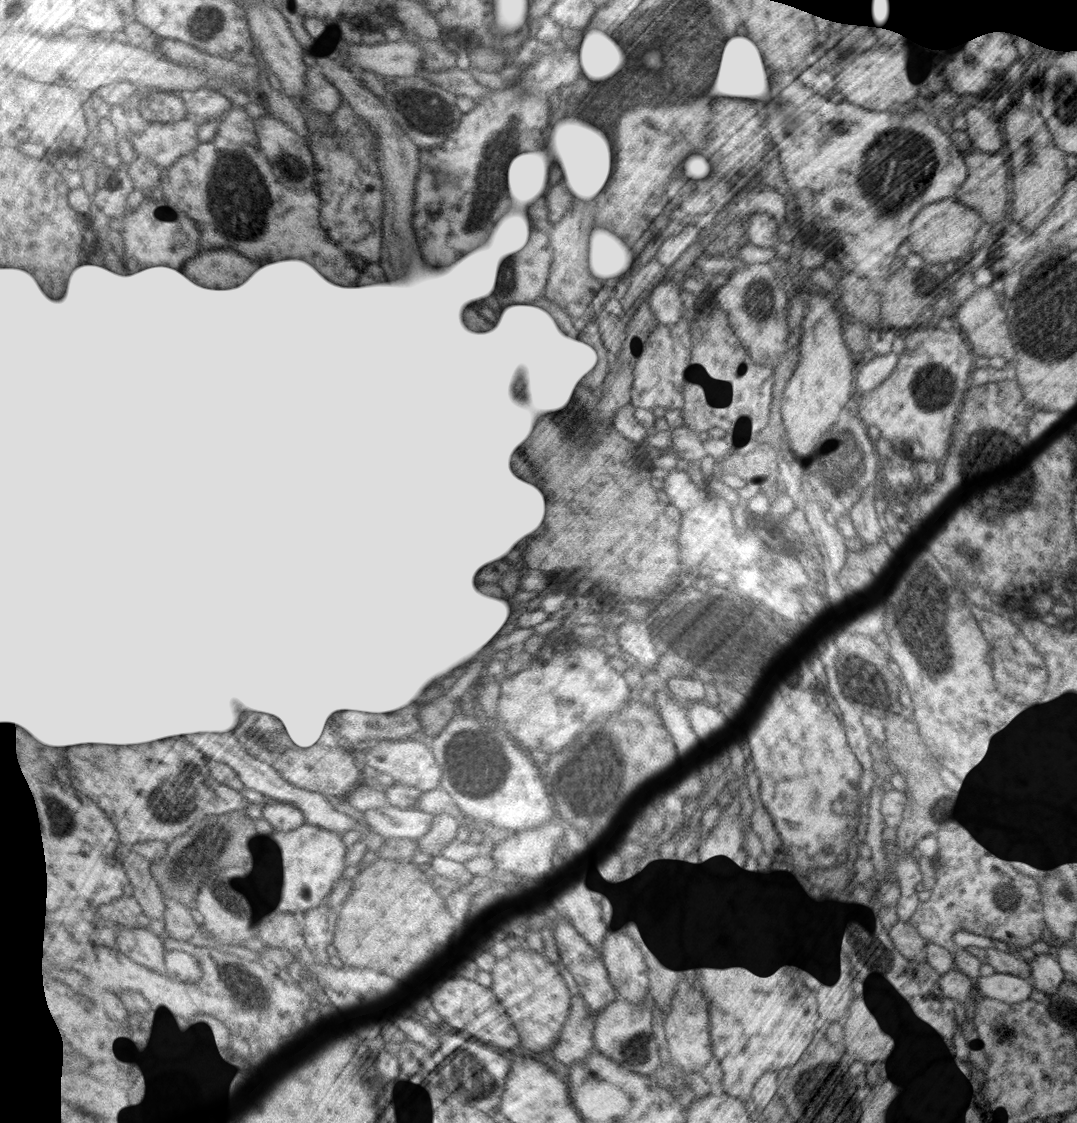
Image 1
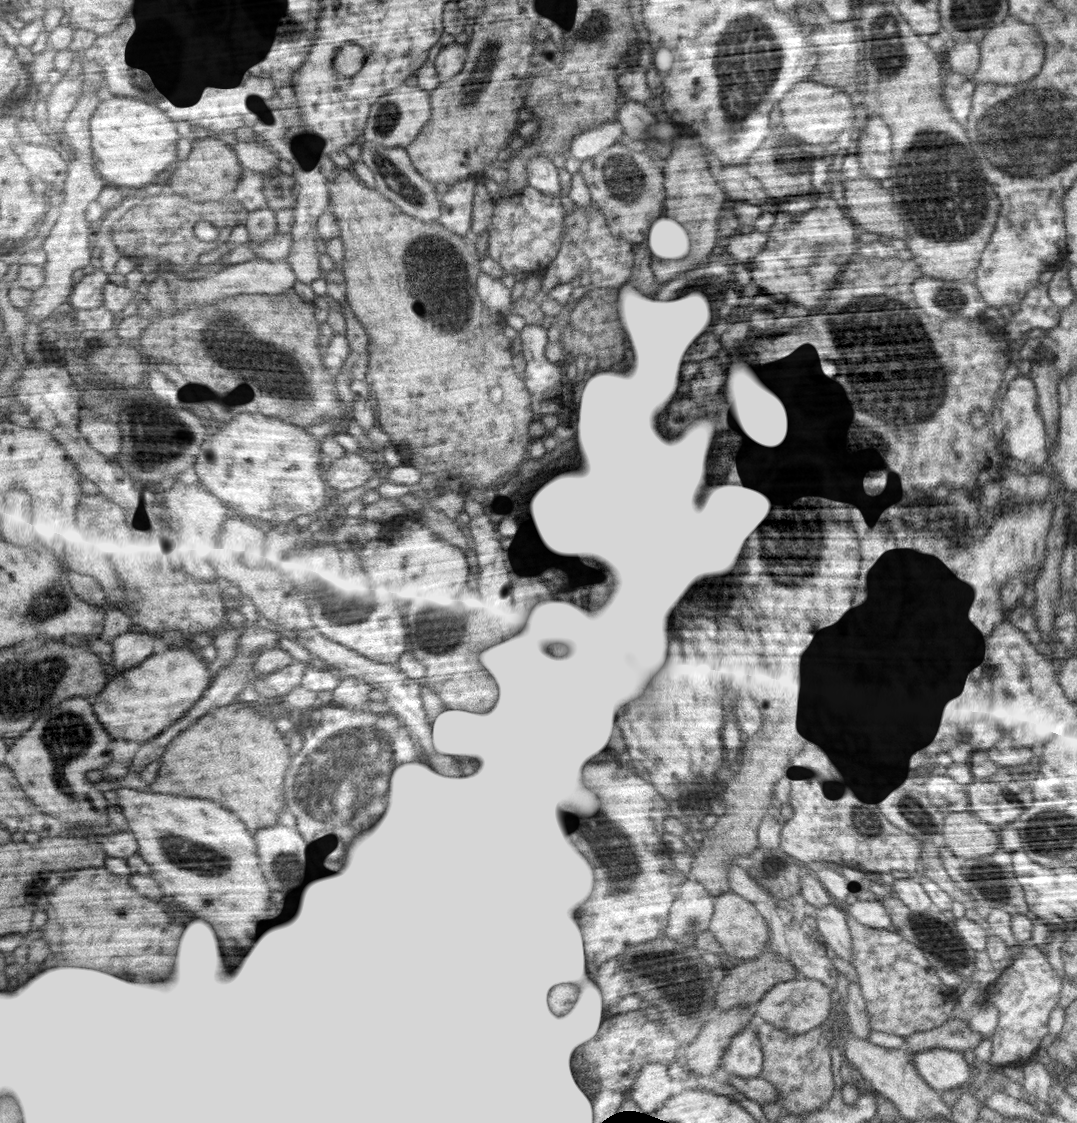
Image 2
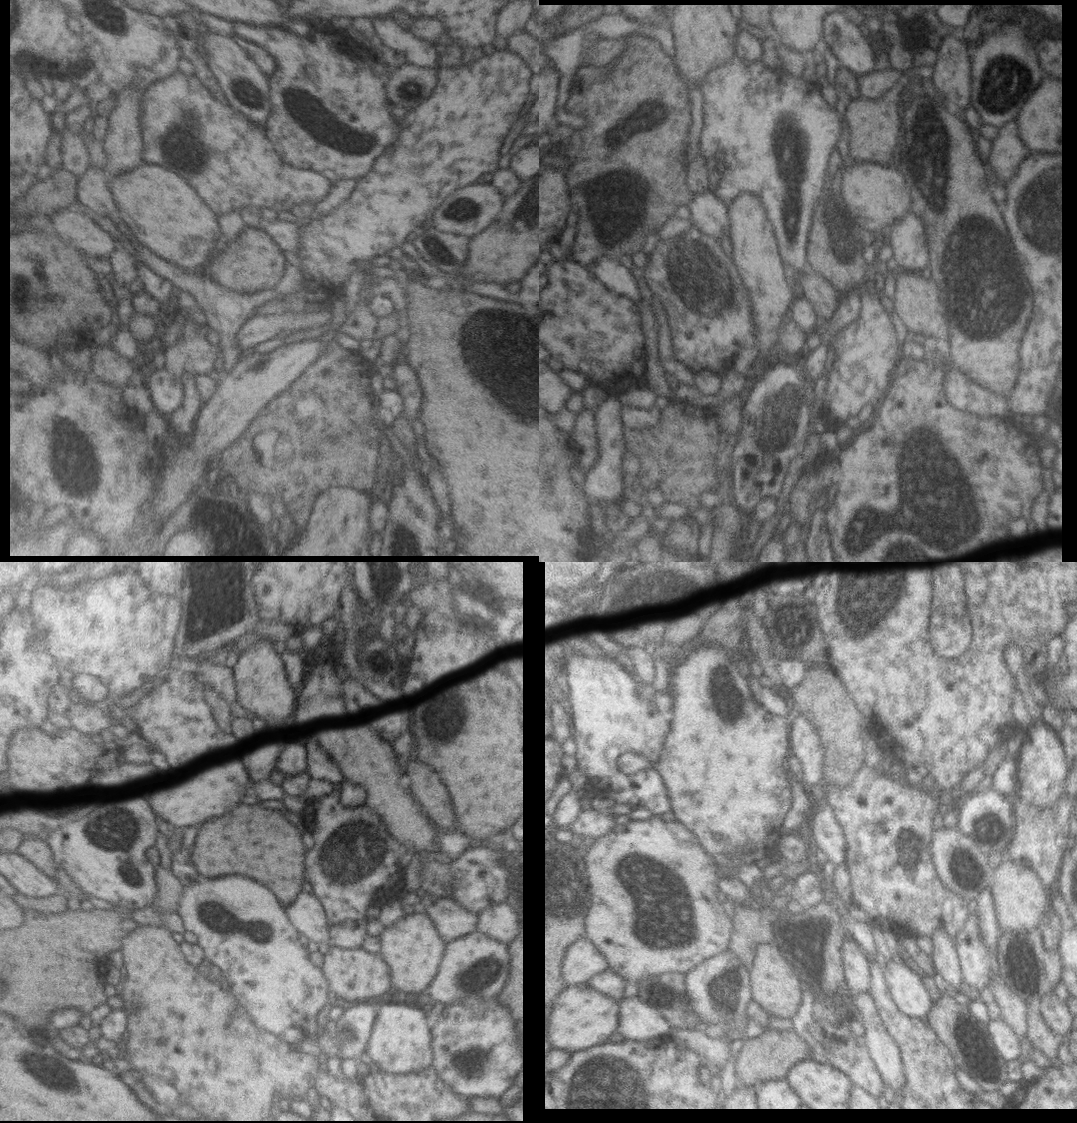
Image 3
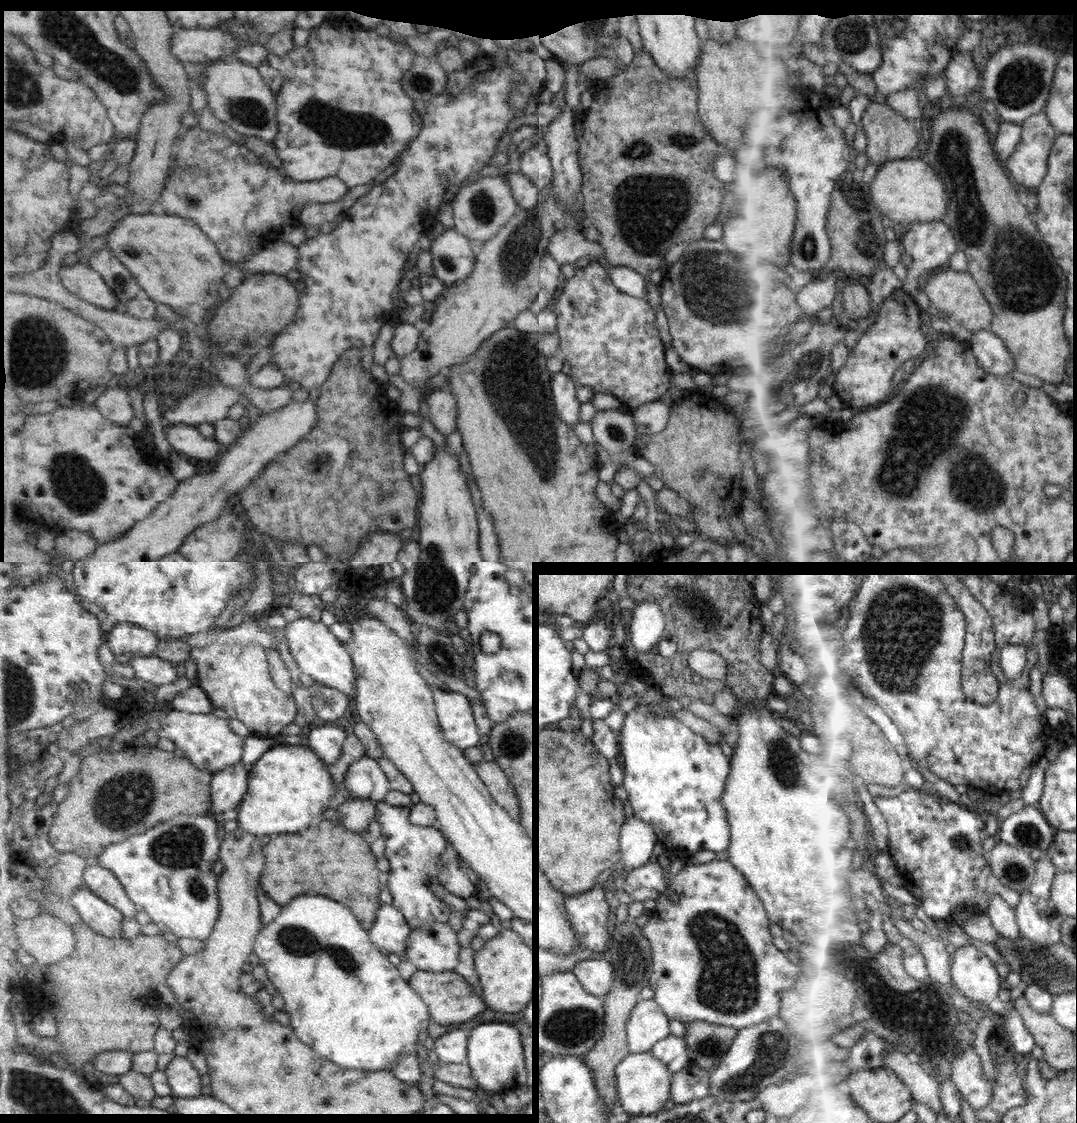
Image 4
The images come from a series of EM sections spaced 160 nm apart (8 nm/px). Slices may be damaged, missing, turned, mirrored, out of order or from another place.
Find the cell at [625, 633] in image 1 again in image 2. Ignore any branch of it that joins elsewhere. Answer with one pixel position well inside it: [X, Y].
[494, 579]

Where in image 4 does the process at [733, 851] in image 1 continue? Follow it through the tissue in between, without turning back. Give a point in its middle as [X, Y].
[647, 883]

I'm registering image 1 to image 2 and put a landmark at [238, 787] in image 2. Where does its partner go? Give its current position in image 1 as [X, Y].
[409, 954]

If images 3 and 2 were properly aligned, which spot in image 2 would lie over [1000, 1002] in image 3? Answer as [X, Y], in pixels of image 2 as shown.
[970, 911]

